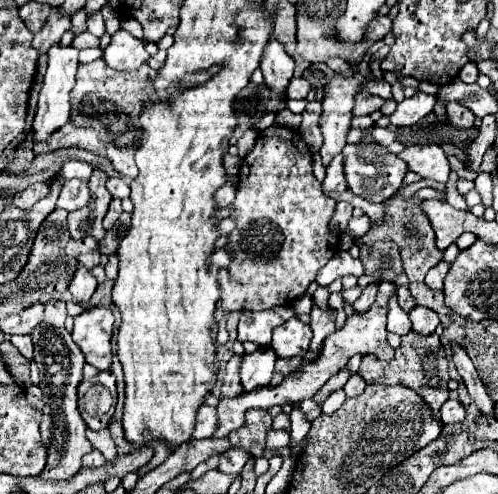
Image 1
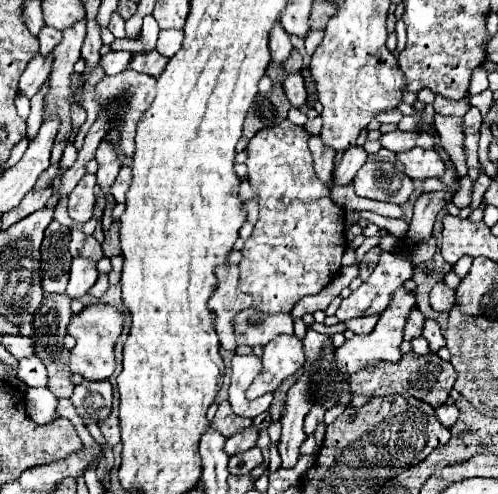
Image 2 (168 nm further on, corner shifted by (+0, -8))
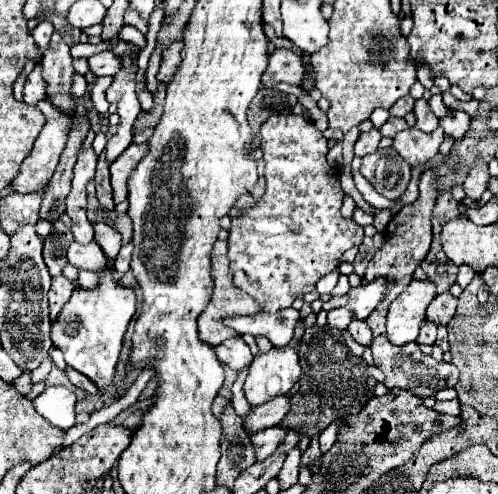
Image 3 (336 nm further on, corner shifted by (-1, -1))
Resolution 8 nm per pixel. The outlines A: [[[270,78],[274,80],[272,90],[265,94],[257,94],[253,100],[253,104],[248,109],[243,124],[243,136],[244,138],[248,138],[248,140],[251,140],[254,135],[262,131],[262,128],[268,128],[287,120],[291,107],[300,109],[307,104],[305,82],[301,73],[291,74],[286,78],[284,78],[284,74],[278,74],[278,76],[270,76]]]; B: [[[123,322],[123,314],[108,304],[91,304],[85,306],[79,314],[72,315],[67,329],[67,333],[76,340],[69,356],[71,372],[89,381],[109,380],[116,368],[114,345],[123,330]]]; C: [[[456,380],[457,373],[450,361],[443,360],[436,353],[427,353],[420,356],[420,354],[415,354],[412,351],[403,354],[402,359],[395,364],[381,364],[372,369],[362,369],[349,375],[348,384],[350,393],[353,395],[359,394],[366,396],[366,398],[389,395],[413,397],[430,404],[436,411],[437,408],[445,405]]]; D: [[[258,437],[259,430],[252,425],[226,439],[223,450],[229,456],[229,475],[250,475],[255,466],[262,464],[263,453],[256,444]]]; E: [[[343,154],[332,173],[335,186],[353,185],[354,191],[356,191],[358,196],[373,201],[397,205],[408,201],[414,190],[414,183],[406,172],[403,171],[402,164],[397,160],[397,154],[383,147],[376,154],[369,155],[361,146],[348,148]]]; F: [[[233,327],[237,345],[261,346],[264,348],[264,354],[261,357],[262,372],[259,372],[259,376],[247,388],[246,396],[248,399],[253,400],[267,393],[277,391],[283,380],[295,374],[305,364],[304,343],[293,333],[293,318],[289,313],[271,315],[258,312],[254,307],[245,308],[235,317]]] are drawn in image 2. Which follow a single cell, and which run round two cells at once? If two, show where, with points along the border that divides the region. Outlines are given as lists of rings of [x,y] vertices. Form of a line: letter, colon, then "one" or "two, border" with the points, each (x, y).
A: two, border (285, 78), (282, 85), (283, 92), (291, 106)
B: one
C: one
D: two, border (256, 446), (254, 445), (229, 456)
E: two, border (369, 155), (355, 173), (352, 180), (353, 184)
F: two, border (292, 334), (278, 334), (262, 346)

